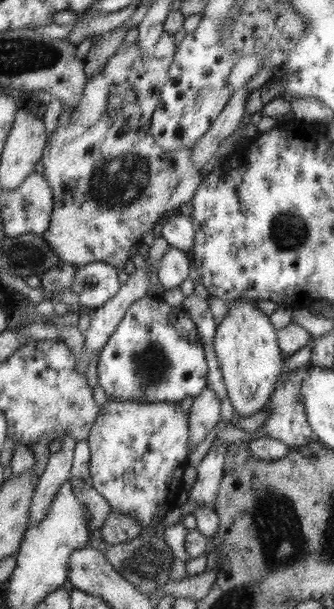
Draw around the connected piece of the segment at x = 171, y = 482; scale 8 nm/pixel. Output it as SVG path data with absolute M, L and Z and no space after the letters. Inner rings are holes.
M108 399L101 406L91 433L86 437L90 447L89 477L93 486L112 507L113 512L137 518L143 527L156 526L163 521L166 513L175 505L183 489L183 472L186 469L190 444L190 415L178 402L139 403ZM125 473L133 473L131 481L125 481Z

